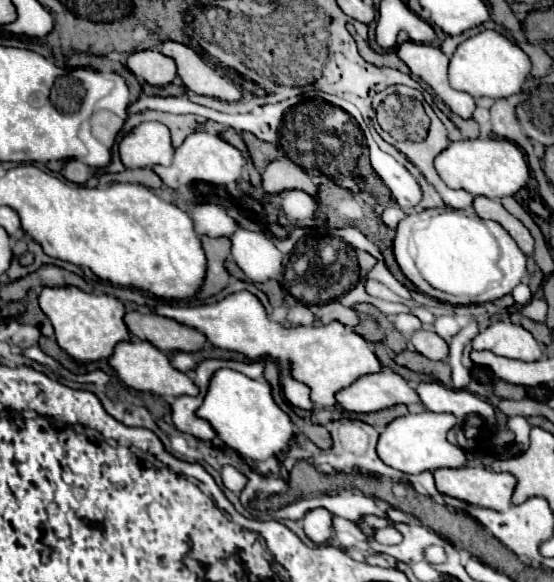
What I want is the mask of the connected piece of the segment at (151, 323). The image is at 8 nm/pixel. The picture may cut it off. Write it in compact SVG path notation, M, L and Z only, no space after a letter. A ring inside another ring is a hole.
M126 312L124 322L134 338L148 340L162 352L174 352L174 350L194 352L200 350L206 340L206 336L200 334L198 330L156 314Z

